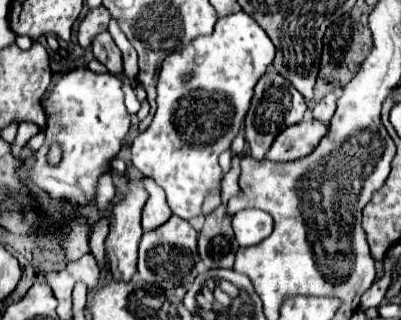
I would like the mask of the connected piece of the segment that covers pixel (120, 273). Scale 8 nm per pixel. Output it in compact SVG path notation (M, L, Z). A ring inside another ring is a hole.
M128 181L126 185L126 195L112 207L110 215L110 233L106 237L106 255L110 259L112 275L116 281L130 281L132 275L136 273L136 259L138 259L138 243L142 237L142 227L140 227L140 213L142 207L148 199L146 189L140 183Z

